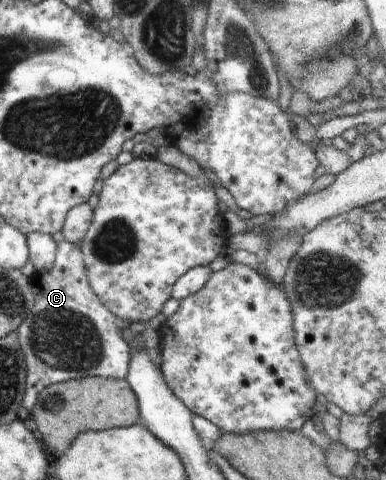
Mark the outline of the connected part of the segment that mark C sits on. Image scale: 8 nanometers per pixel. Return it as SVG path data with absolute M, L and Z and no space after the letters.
M65 240L56 246L56 258L48 272L33 273L31 289L36 295L35 305L16 329L18 342L24 355L26 380L21 406L29 411L37 396L51 384L85 376L101 376L126 380L130 364L130 349L123 339L120 320L109 311L89 285L79 246Z

